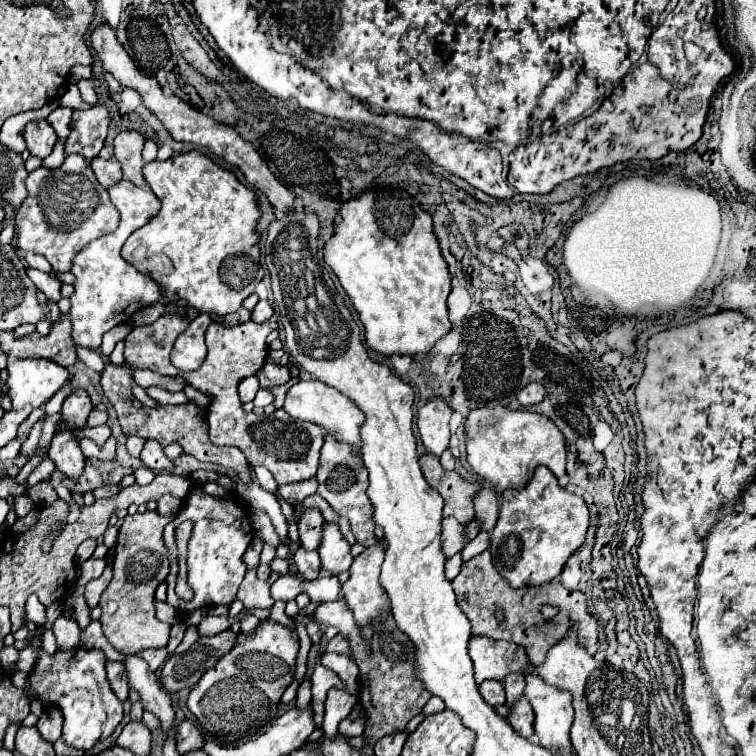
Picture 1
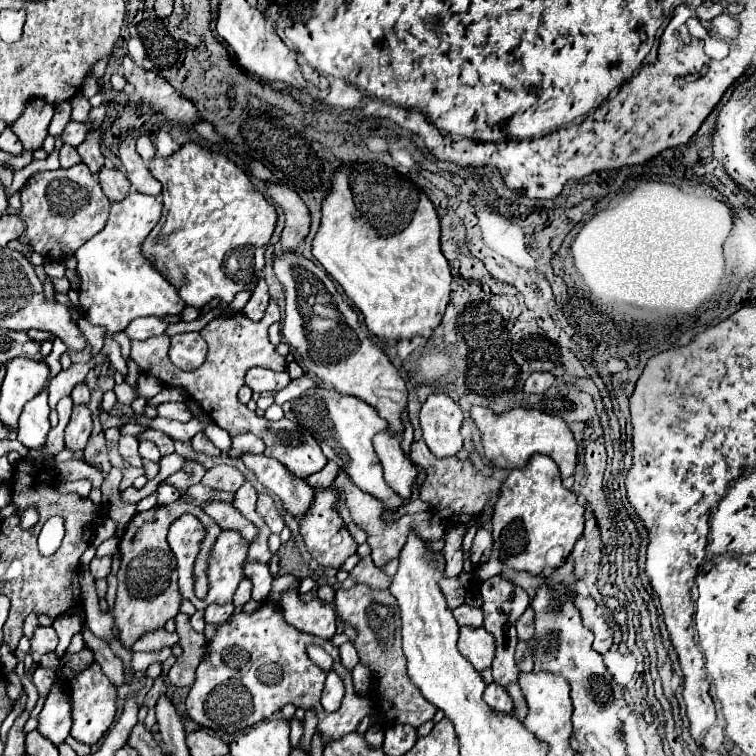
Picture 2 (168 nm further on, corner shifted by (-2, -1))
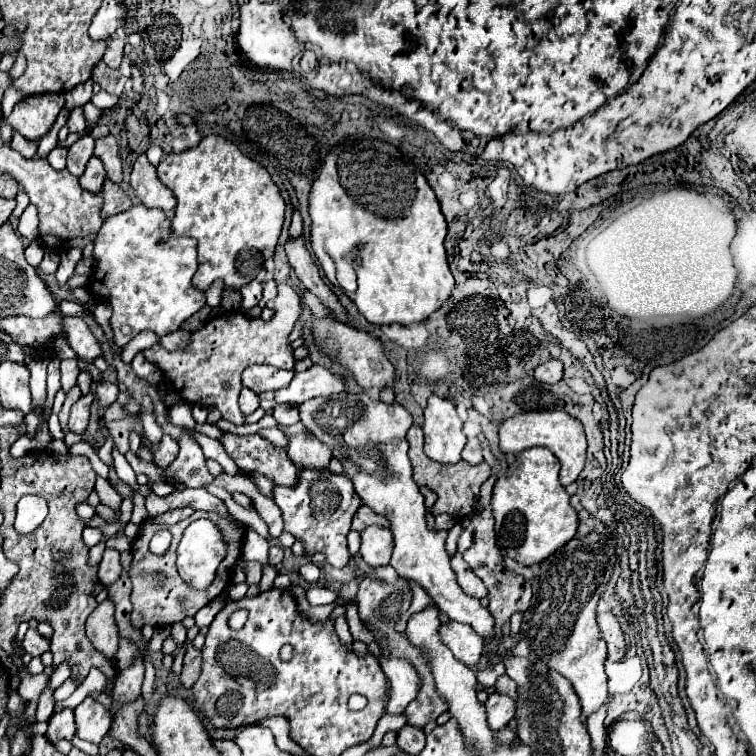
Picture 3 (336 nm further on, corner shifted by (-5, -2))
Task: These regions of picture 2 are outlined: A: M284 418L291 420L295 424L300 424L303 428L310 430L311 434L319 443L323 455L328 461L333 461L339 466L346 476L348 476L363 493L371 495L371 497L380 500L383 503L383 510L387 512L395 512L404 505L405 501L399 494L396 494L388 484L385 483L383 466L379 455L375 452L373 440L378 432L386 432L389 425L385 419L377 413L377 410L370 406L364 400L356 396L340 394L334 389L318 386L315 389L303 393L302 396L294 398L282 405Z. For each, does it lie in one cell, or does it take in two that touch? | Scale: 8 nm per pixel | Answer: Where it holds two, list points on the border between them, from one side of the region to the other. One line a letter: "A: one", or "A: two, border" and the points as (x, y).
A: one

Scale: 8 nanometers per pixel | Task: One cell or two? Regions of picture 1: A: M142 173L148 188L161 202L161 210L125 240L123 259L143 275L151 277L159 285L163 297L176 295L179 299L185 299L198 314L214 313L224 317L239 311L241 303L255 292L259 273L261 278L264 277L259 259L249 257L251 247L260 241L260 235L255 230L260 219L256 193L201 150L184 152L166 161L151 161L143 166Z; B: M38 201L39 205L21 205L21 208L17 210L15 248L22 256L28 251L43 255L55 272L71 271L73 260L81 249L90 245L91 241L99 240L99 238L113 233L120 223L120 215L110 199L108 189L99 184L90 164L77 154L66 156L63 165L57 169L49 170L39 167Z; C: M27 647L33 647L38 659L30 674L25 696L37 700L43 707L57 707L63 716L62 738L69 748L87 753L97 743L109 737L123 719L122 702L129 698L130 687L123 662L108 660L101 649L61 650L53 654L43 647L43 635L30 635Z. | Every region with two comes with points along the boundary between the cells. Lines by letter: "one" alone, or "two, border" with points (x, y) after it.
A: one
B: one
C: two, border (107, 659), (105, 664), (106, 679), (112, 692), (122, 701)

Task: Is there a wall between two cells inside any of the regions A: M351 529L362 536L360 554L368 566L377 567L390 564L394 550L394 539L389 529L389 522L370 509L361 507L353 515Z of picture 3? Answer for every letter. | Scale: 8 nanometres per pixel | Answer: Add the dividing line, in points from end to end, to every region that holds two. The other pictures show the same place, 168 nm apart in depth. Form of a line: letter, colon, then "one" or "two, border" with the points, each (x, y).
A: two, border (388, 528), (374, 524), (360, 532)

